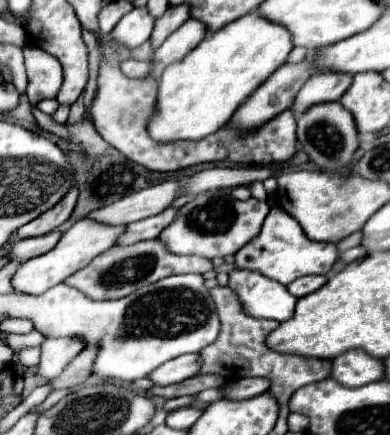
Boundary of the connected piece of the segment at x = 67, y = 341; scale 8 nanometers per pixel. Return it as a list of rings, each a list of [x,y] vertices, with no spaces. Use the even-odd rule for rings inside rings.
[[[50,338],[42,346],[38,374],[46,380],[54,378],[54,374],[60,374],[62,366],[66,366],[66,362],[70,362],[70,358],[74,358],[74,354],[78,354],[84,346],[86,342],[82,342],[82,338]]]

